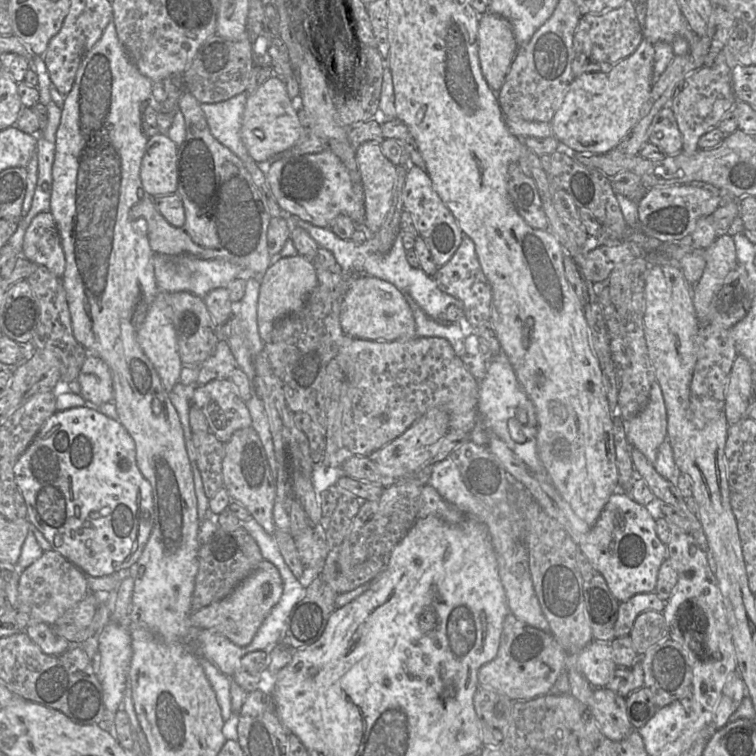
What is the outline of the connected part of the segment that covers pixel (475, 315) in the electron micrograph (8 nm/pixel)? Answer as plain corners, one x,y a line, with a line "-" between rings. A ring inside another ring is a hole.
464,235
452,258
438,268
433,278
443,292
463,302
467,326
476,328
480,323
490,320
492,288
483,272
471,238

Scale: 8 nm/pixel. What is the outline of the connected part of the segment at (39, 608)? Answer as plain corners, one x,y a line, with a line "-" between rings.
54,550
44,552
25,568
19,579
16,621
21,630
35,623
53,625
67,610
89,592
87,576
74,564

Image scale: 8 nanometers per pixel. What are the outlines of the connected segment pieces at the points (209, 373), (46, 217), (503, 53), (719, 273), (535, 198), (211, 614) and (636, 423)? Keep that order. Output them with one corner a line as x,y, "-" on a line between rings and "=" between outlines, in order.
220,339
214,352
200,364
198,385
206,384
215,379
228,378
237,367
234,355
226,340
=
41,212
32,218
23,237
21,256
45,266
55,276
62,277
65,253
50,212
=
490,11
480,16
479,62
487,84
495,93
501,89
518,48
512,25
507,19
=
728,234
719,235
704,252
704,272
692,287
693,305
701,325
708,322
711,303
725,277
738,265
735,243
=
511,163
508,167
507,189
517,212
529,226
541,230
549,228
536,182
523,173
518,163
=
264,559
230,595
193,612
190,615
190,624
195,628
215,631
238,646
247,646
271,609
280,600
282,593
283,581
279,570
=
654,382
649,400
635,417
624,421
627,441
654,464
660,445
667,440
667,410
661,387

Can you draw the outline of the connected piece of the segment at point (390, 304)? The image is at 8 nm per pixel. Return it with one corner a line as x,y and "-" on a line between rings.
359,274
348,289
340,324
345,335
366,340
396,341
416,336
413,312
403,293
390,282
369,275

